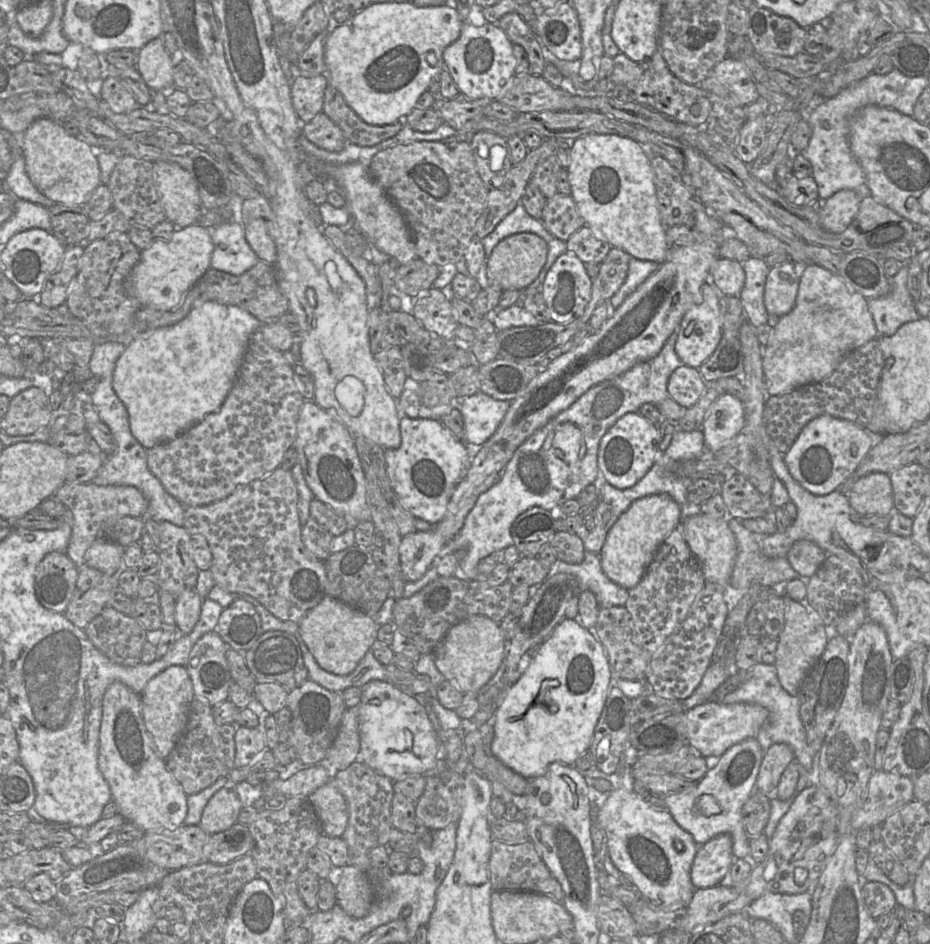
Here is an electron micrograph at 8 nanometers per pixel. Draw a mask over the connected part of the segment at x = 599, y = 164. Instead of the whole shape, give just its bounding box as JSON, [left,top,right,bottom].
[567,133,670,263]

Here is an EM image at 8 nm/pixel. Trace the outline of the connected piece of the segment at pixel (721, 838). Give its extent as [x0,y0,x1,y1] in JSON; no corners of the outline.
[691,834,733,889]

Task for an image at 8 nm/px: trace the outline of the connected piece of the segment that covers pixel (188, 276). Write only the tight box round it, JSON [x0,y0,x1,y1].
[128,223,214,311]

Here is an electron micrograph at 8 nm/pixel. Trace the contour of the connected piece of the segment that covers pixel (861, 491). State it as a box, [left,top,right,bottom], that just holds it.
[848,472,895,516]

